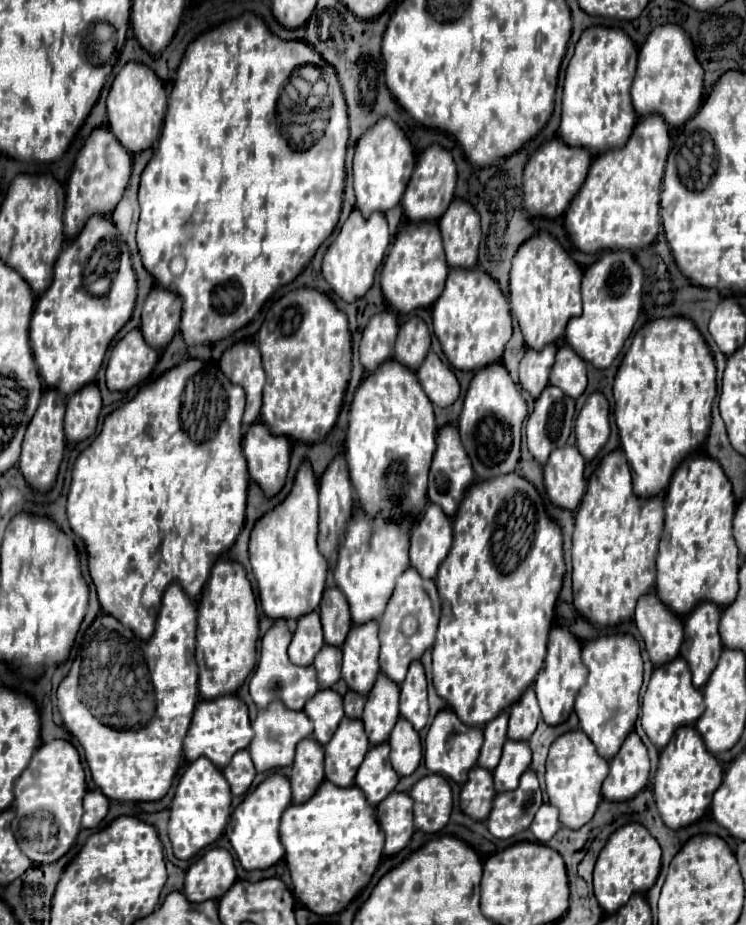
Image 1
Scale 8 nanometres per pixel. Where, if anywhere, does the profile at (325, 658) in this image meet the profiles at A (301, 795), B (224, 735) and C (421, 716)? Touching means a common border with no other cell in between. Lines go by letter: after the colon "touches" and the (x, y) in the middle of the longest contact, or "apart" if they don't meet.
A: apart
B: apart
C: apart

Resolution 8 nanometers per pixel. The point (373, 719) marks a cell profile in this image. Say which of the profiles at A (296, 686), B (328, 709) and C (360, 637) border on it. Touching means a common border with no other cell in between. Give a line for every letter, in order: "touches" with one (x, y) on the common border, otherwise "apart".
A: apart
B: apart
C: touches (373, 684)

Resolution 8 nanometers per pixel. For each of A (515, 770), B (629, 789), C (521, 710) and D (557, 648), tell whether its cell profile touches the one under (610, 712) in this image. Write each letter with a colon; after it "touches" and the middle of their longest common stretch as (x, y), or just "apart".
A: apart
B: touches (620, 745)
C: apart
D: touches (585, 678)

